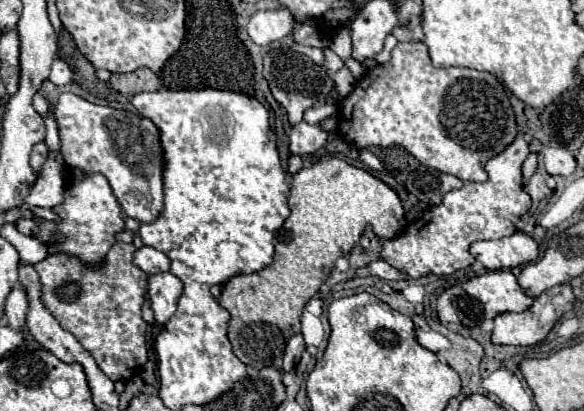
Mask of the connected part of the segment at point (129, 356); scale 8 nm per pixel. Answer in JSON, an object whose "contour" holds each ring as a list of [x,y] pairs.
{"contour":[[[117,242],[97,266],[87,266],[71,254],[51,254],[35,264],[43,286],[43,304],[51,310],[57,322],[77,336],[89,350],[99,368],[113,380],[129,380],[147,362],[145,330],[141,306],[147,290],[147,274],[131,264],[133,244]]]}

